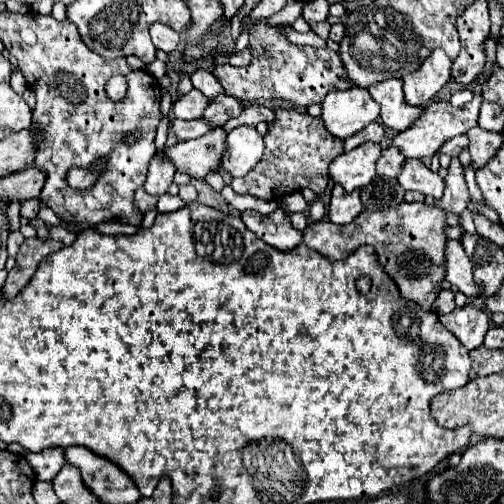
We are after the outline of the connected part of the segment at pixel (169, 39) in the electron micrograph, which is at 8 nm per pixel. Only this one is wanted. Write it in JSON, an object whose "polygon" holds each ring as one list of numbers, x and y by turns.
{"polygon":[[152,24,150,26,150,36,152,36,154,46,164,50,164,52,172,52,180,44,180,34,166,28,164,24]]}

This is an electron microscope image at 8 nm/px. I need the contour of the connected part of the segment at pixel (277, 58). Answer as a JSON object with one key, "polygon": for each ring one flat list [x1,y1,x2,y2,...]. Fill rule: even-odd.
{"polygon":[[260,20,252,26,250,52,252,60,244,68,230,64,214,68,214,76,224,86,226,94,238,98,242,104,282,98,292,106,306,108,310,104,320,104,332,90,350,88,350,84,344,82,344,68,338,52,330,48,298,48,294,44,288,44,288,40,282,38,278,26,268,26,266,20]]}

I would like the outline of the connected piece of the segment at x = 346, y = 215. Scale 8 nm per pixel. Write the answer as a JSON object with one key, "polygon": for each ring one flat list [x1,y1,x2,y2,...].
{"polygon":[[334,186,330,206,328,206,328,220,334,224,350,224,362,212,360,190,346,192,342,186]]}

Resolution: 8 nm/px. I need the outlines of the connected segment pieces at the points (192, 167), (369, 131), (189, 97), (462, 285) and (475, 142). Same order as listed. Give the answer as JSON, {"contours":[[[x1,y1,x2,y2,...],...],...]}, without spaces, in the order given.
{"contours":[[[216,128,202,138,178,142,166,148,164,156,176,166,178,172,192,178,204,178,210,170,220,170,218,162,224,152,224,140,224,128]],[[372,122,372,124,368,124,364,130,360,130,360,132,356,132,354,136,350,136,350,138,346,138,346,142,344,142,344,148,346,150,354,150,356,146,360,146,362,142,380,142,384,138,384,128,378,124,378,122]],[[190,90,188,94,182,94,176,102,174,102,174,116,180,120,196,120,202,118,202,112,206,110,208,100,204,98,202,92,198,90]],[[448,240,446,242,444,266,446,266,446,280,450,284,458,286,458,290,464,292,466,296,480,296,480,290,472,280,470,262,466,260,466,252,464,252,460,240]],[[472,128,468,134,470,140,470,156,472,156,472,168,482,168,502,146,502,134,486,132,482,128]]]}

